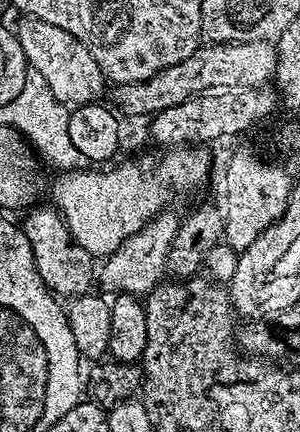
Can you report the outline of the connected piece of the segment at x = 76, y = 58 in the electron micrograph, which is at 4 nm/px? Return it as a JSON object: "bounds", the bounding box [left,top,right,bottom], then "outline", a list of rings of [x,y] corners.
{"bounds":[16,17,108,105],"outline":[[[29,17],[23,18],[21,21],[23,23],[16,27],[16,34],[20,41],[20,49],[24,49],[24,57],[29,70],[40,73],[40,77],[44,77],[44,81],[48,81],[48,89],[52,89],[52,97],[56,97],[56,101],[67,105],[77,105],[92,103],[103,98],[102,90],[108,87],[108,80],[103,75],[96,57],[92,57],[92,53],[79,39],[72,37],[72,33],[68,33],[68,29],[60,29],[60,25],[48,25],[48,21]]]}

